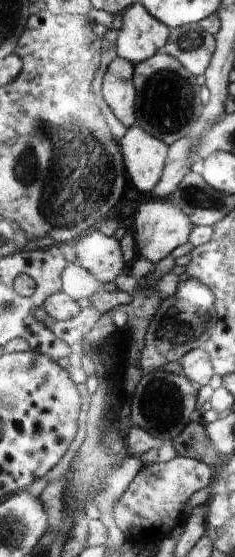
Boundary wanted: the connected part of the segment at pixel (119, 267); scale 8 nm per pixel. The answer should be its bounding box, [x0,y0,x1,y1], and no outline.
[76,229,128,284]

